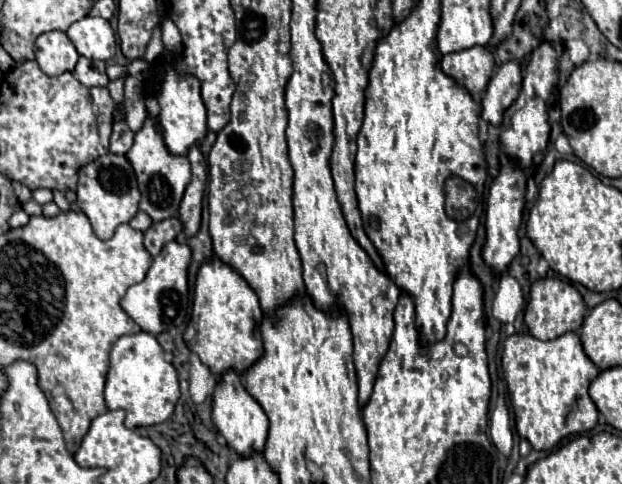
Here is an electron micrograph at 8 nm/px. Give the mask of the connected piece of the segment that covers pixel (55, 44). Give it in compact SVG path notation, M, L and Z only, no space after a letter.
M45 32L35 42L35 60L45 74L57 76L73 70L79 54L65 32Z

